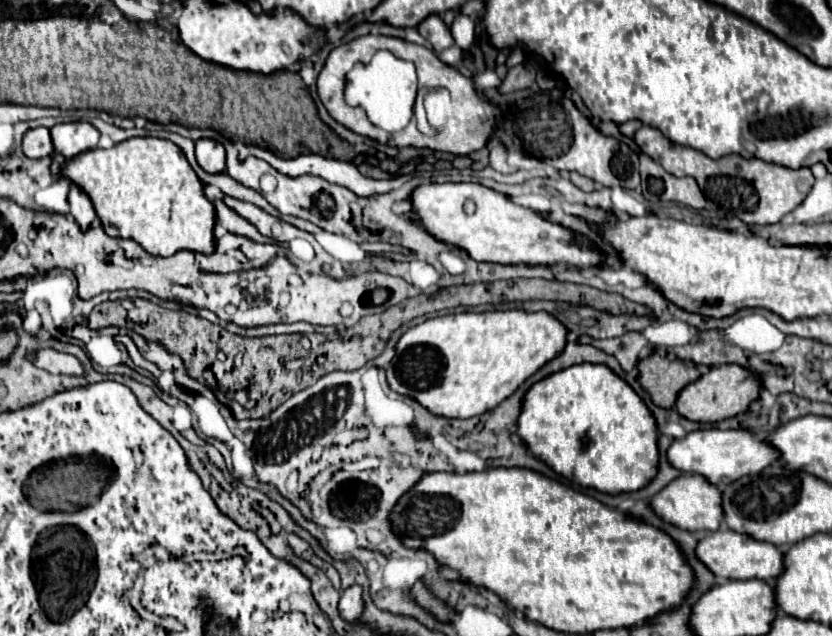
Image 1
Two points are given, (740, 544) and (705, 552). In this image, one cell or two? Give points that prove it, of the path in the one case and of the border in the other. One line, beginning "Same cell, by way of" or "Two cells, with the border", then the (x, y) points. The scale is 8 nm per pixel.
Same cell, by way of (725, 553)

